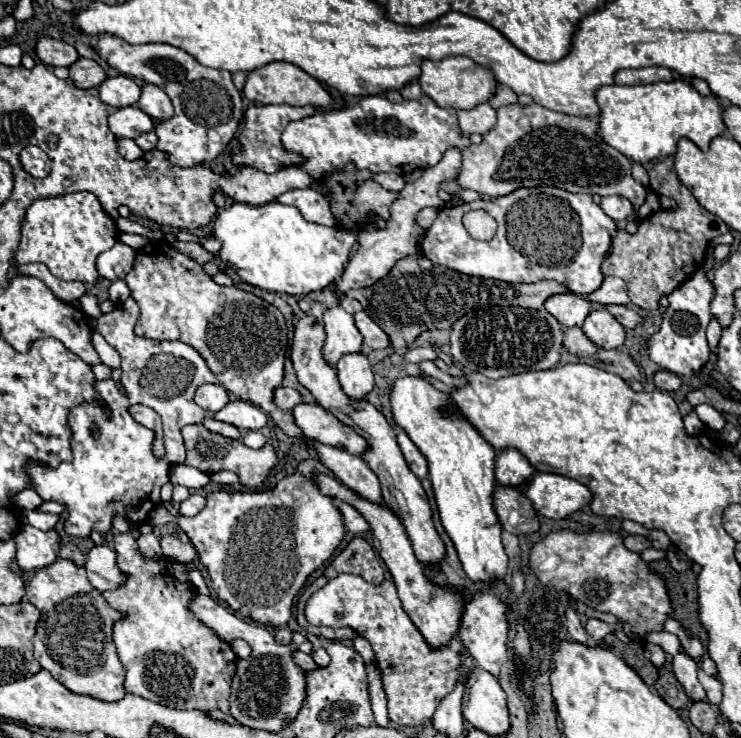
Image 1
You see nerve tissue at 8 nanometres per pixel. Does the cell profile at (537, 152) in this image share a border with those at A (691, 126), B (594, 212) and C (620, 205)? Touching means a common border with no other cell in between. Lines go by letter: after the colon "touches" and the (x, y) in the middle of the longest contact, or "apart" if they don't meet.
A: touches (610, 144)
B: touches (544, 185)
C: touches (622, 196)

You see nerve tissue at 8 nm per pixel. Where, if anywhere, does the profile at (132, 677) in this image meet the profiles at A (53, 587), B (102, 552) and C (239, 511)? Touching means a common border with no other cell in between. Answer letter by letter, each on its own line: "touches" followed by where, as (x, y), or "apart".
A: touches (113, 640)
B: touches (119, 568)
C: touches (173, 560)

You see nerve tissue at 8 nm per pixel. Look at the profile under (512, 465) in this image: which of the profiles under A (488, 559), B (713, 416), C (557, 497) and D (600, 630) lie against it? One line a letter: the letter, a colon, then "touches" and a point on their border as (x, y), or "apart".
A: touches (494, 469)
B: apart
C: touches (529, 482)
D: apart

